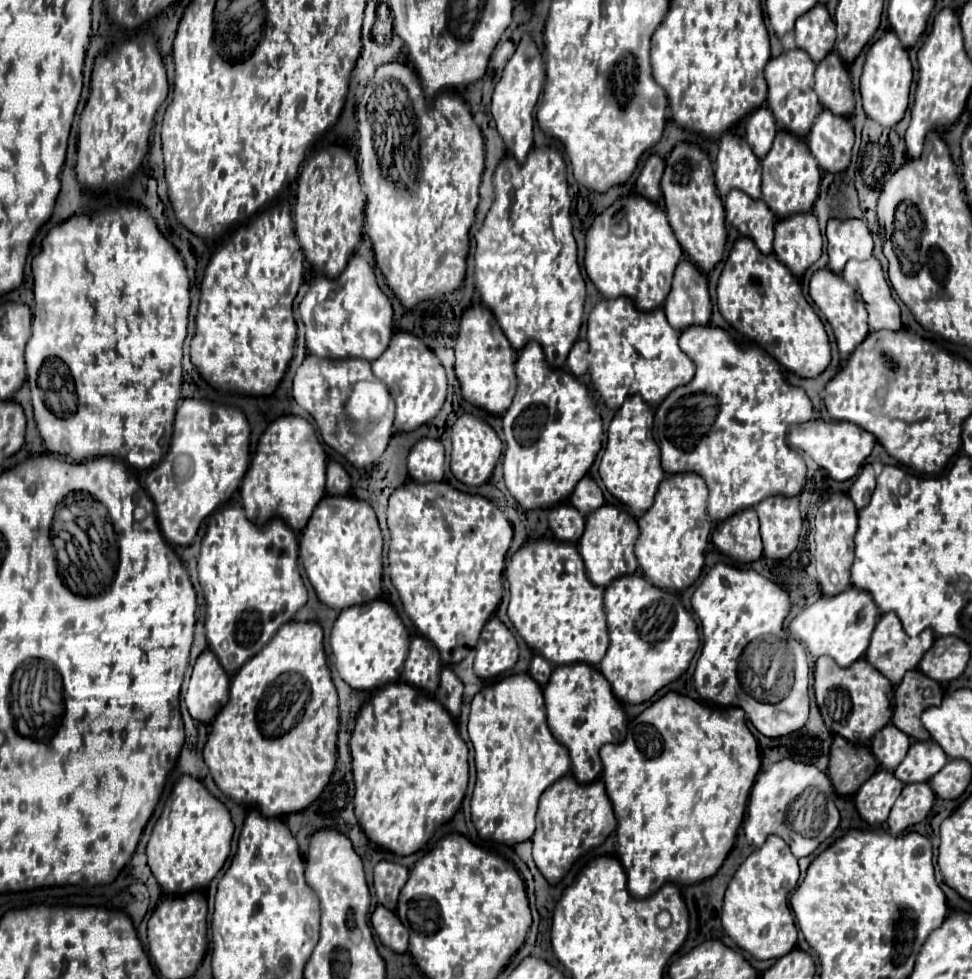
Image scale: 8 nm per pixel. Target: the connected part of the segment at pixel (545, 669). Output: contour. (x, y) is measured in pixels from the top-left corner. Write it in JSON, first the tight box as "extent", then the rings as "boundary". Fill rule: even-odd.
{"extent":[528,655,552,687],"boundary":[[[534,655],[532,659],[532,665],[530,665],[530,671],[528,671],[542,687],[546,685],[546,681],[550,679],[550,673],[552,673],[552,665],[550,661],[546,661],[542,655]]]}

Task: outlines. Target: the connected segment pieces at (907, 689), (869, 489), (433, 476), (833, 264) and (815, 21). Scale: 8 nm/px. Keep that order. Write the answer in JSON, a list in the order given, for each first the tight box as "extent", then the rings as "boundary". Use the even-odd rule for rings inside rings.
[{"extent":[892,669,940,741],"boundary":[[[920,669],[906,673],[904,679],[896,685],[892,723],[908,737],[916,741],[928,741],[930,733],[922,725],[920,715],[926,707],[940,703],[940,693],[940,683],[922,675]]]},{"extent":[848,463,876,509],"boundary":[[[868,463],[868,465],[862,467],[860,475],[856,477],[856,481],[852,483],[852,487],[848,491],[848,495],[854,501],[856,509],[862,509],[862,507],[868,505],[868,501],[870,501],[870,497],[874,493],[874,487],[876,487],[876,473],[874,473],[872,465]]]},{"extent":[408,437,444,483],"boundary":[[[424,437],[408,455],[408,473],[418,483],[440,481],[444,477],[444,447],[440,441]]]},{"extent":[826,219,872,273],"boundary":[[[830,219],[826,227],[828,237],[828,267],[834,273],[842,273],[846,261],[850,259],[870,259],[872,257],[872,235],[862,219]]]},{"extent":[796,3,836,63],"boundary":[[[818,3],[810,13],[804,13],[796,21],[796,45],[804,49],[814,63],[822,61],[830,49],[834,49],[836,41],[836,25],[826,9],[826,5]]]}]

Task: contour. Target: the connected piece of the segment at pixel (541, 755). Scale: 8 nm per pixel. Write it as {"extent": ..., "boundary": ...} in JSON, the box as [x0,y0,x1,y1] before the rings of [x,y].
{"extent":[468,673,570,845],"boundary":[[[514,673],[498,683],[482,687],[470,707],[468,735],[474,745],[476,761],[476,787],[472,793],[472,823],[482,839],[494,839],[506,845],[516,845],[534,835],[536,809],[540,795],[562,775],[570,771],[568,749],[552,735],[546,723],[546,707],[542,687],[528,673]]]}

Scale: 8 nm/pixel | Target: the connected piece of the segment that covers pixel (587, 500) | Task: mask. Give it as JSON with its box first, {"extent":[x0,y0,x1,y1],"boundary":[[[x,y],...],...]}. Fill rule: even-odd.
{"extent":[570,475,604,515],"boundary":[[[586,475],[578,481],[572,497],[570,497],[570,503],[582,513],[582,515],[588,515],[592,513],[594,509],[598,509],[600,505],[604,505],[604,495],[602,495],[602,489],[598,487],[598,483]]]}

